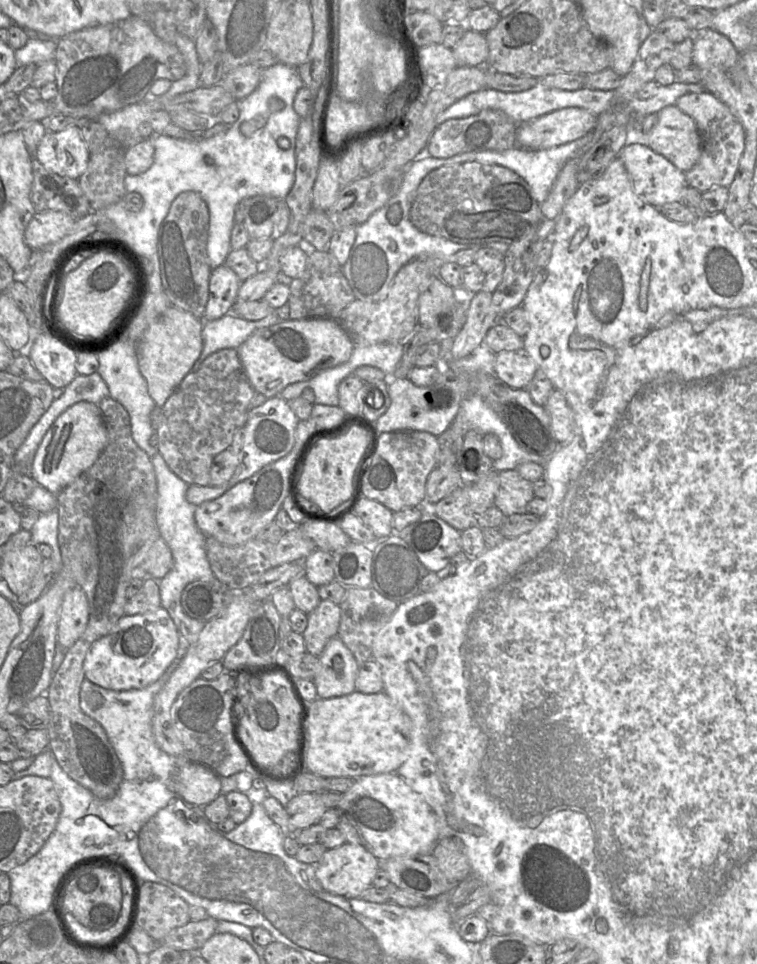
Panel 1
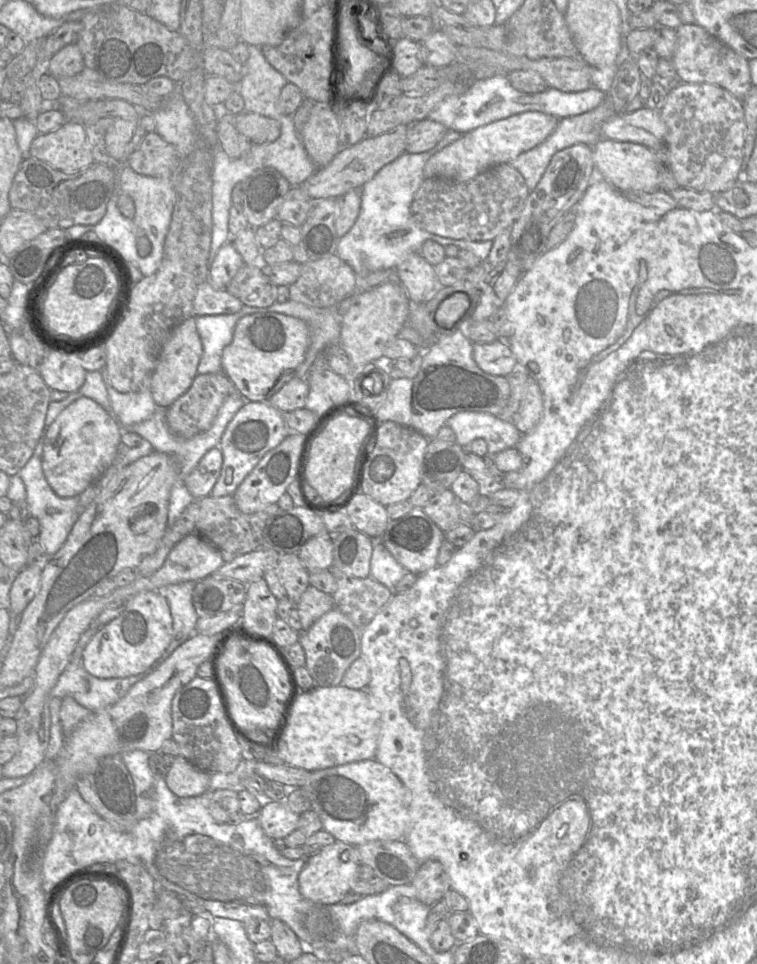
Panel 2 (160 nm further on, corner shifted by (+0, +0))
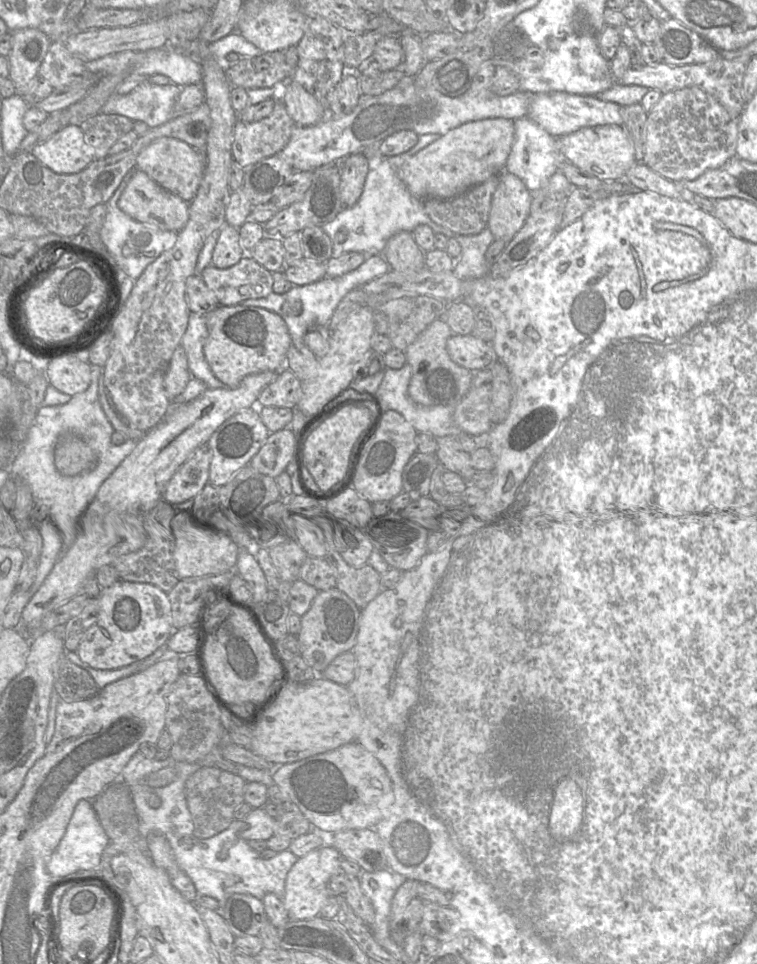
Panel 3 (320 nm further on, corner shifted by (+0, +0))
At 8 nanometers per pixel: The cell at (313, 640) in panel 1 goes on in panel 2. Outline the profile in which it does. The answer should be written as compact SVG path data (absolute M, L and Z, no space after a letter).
M309 585L295 605L300 616L302 630L308 630L322 615L334 607L332 595Z

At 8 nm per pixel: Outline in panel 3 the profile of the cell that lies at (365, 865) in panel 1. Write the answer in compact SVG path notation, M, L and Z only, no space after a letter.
M323 845L297 859L286 876L285 891L282 897L290 919L303 920L318 916L329 898L329 880L337 871L341 870L341 860L342 855L331 845Z

